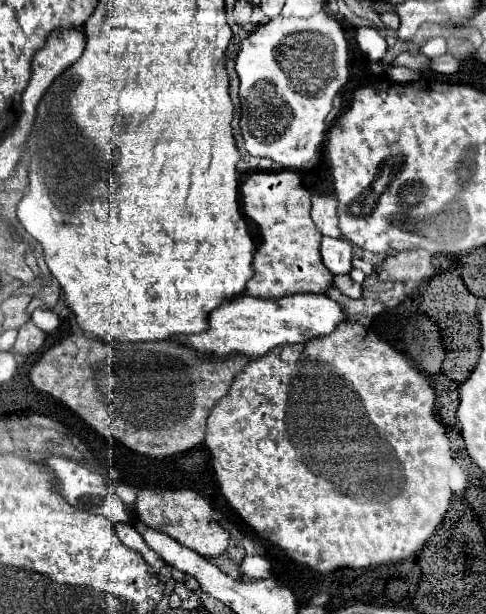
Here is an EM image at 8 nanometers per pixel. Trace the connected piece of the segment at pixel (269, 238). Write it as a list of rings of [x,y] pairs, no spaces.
[[[279,170],[279,172],[253,172],[247,176],[247,180],[239,188],[240,201],[243,213],[247,218],[251,218],[259,228],[261,228],[261,244],[255,252],[253,258],[253,268],[255,274],[247,282],[247,296],[257,296],[257,298],[281,298],[281,296],[291,296],[291,294],[323,294],[329,288],[333,288],[333,274],[325,268],[321,260],[321,238],[323,234],[315,228],[309,208],[311,208],[311,192],[303,186],[303,180],[297,172],[293,170]]]

